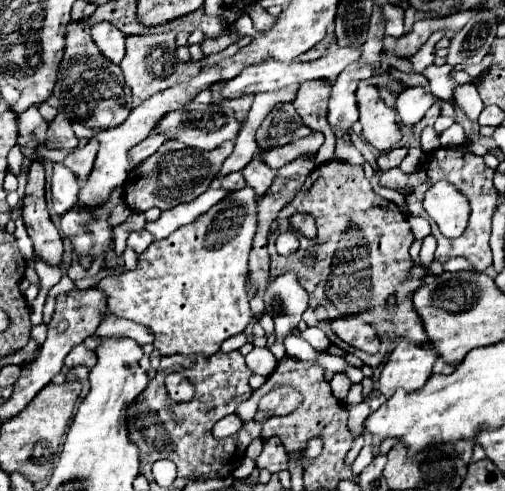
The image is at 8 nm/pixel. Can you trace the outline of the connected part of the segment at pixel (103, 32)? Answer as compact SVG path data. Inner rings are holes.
M102 20L92 24L90 34L106 58L110 58L116 64L124 58L124 34L112 22Z

